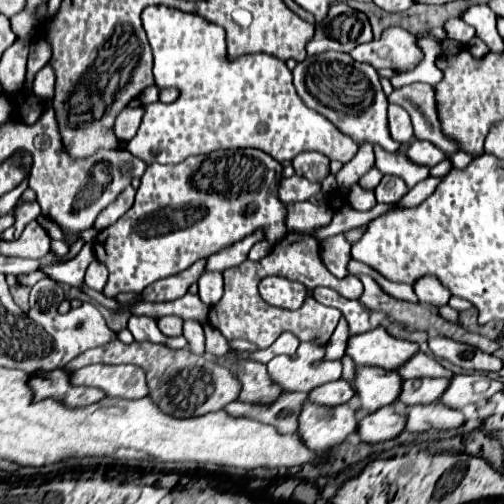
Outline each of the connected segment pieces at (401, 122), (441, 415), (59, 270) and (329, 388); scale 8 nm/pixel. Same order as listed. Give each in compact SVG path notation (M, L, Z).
M389 105L389 133L397 143L409 143L413 139L413 127L409 113L399 105Z
M443 403L407 407L405 415L407 415L405 429L413 431L413 433L421 433L427 429L437 429L437 431L439 429L455 429L465 421L461 411L449 409Z
M85 243L81 247L81 251L65 261L65 263L51 263L51 265L43 265L39 267L39 271L43 271L47 277L55 279L55 281L61 281L61 283L69 283L73 287L81 287L83 283L83 275L85 275L85 269L87 265L95 261L95 255L93 255L93 245L91 243Z
M337 379L333 383L325 383L321 387L315 387L313 391L309 391L307 399L319 405L327 405L327 407L335 407L341 403L347 403L353 397L353 387L345 381L345 379Z

